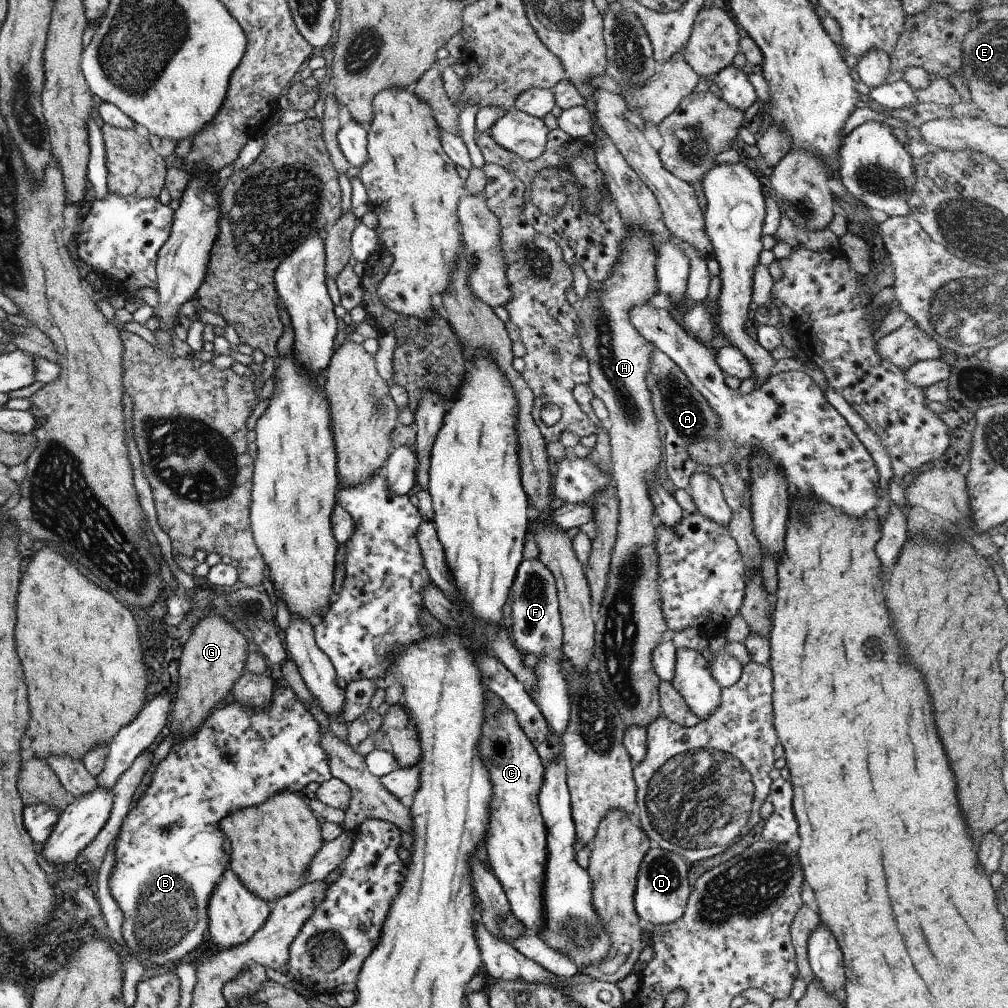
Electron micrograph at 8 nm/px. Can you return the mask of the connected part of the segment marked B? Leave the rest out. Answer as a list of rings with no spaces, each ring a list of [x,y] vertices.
[[[277,678],[274,685],[273,695],[269,705],[261,711],[255,711],[250,707],[245,707],[242,703],[234,701],[231,704],[215,708],[211,715],[200,725],[187,739],[174,743],[166,756],[158,762],[152,773],[150,783],[142,795],[135,800],[134,806],[129,806],[126,816],[121,822],[118,836],[115,838],[114,846],[114,864],[110,871],[108,886],[110,894],[116,901],[118,908],[124,916],[121,926],[122,938],[129,952],[134,954],[140,960],[147,960],[154,964],[178,964],[189,961],[190,952],[194,952],[196,948],[205,942],[209,930],[209,916],[207,913],[208,903],[211,899],[214,889],[221,883],[221,878],[229,866],[229,856],[231,855],[231,843],[220,828],[220,821],[238,812],[246,807],[261,805],[272,795],[282,791],[290,791],[291,793],[301,794],[300,790],[304,790],[310,782],[322,784],[324,781],[330,780],[333,776],[329,769],[329,762],[326,751],[320,744],[321,732],[319,723],[308,708],[300,700],[292,688]]]

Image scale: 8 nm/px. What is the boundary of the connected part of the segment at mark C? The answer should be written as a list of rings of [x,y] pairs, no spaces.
[[[506,704],[484,719],[478,750],[484,760],[484,766],[488,768],[492,785],[490,822],[488,822],[490,828],[488,828],[488,840],[486,840],[490,871],[507,894],[512,914],[530,933],[536,933],[539,936],[544,926],[543,882],[548,856],[546,827],[539,807],[539,792],[544,782],[546,764],[522,730],[515,712]]]

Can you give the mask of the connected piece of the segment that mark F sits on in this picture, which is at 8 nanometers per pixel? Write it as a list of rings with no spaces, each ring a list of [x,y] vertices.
[[[523,559],[518,565],[510,596],[507,607],[509,619],[507,628],[510,631],[511,639],[522,655],[532,652],[540,656],[534,668],[537,681],[533,687],[532,698],[539,706],[553,735],[561,738],[561,734],[569,723],[571,700],[567,683],[569,663],[565,660],[561,649],[563,647],[563,626],[554,575],[540,559]]]

